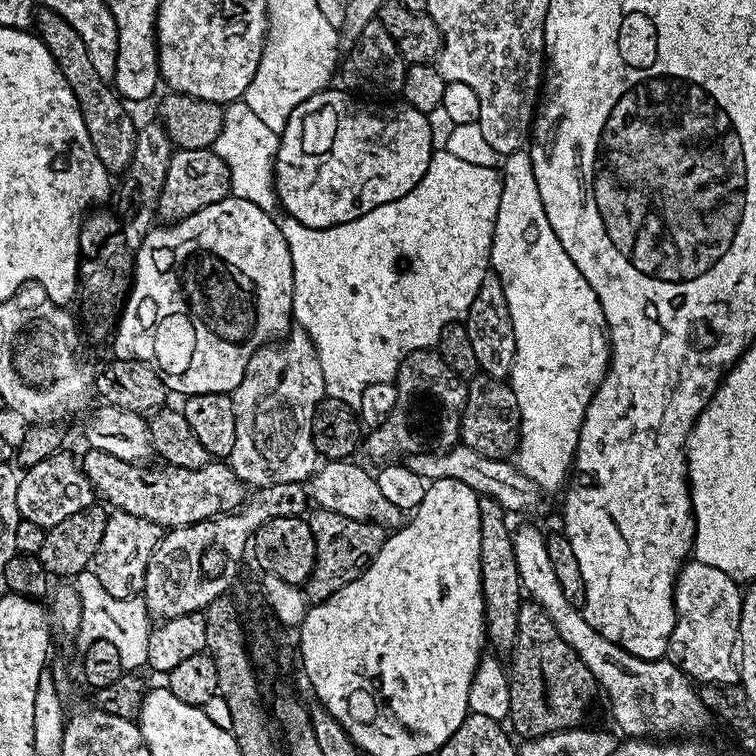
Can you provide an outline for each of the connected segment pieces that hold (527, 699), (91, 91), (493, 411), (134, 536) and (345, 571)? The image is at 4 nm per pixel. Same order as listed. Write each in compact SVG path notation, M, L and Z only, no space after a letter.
M535 602L521 603L518 610L516 640L511 646L512 668L508 672L510 686L510 728L517 737L536 740L551 732L564 732L585 723L588 711L598 696L594 674L574 654L574 650L558 634L558 626L550 622L550 614Z
M40 8L34 16L34 32L50 50L58 70L62 70L66 86L74 90L78 110L86 122L86 134L90 134L94 154L98 154L98 162L102 162L109 174L123 174L130 166L130 158L134 158L138 131L138 124L132 121L131 114L124 109L125 101L109 81L103 80L94 71L94 62L90 62L90 50L86 50L86 42L82 42L78 30L74 30L74 26L70 26L62 14L54 14L54 10L49 8Z
M477 374L467 381L467 386L466 406L460 419L463 447L478 450L478 454L495 460L511 457L520 443L520 411L511 383Z
M116 510L109 515L102 542L98 545L96 559L91 565L91 572L96 575L102 590L114 598L130 598L137 595L144 587L146 566L160 545L162 530L146 518L138 518L123 510Z
M316 508L307 517L307 521L314 534L316 561L310 578L302 587L309 601L319 602L330 598L330 594L338 594L342 586L350 586L354 578L358 578L367 570L378 550L382 550L386 529L381 524L369 524L367 520L346 518L346 514L338 514L325 508Z

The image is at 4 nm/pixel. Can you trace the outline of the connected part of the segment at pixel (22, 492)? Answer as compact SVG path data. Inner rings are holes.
M64 450L53 453L33 468L27 469L18 482L18 510L20 519L29 520L44 529L58 526L62 518L78 514L78 510L89 508L94 503L94 489L84 474L83 467Z

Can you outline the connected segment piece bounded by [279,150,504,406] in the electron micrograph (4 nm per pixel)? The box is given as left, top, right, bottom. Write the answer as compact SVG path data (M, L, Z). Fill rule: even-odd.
M433 151L430 166L426 174L422 174L422 182L410 194L398 198L394 202L386 202L370 214L362 214L362 218L354 218L345 224L330 226L329 228L311 228L302 226L294 217L285 215L279 221L282 238L286 238L286 246L290 246L290 258L294 266L294 290L292 291L292 314L295 323L314 342L314 350L318 354L318 362L322 362L322 378L327 395L338 398L342 402L353 406L359 405L360 395L366 386L374 382L393 383L400 369L401 362L411 352L423 348L435 349L440 343L440 336L449 324L463 321L470 310L470 302L478 294L478 286L482 286L482 278L490 271L490 257L492 254L492 239L494 226L498 218L498 202L502 202L503 175L496 172L488 164L475 164L456 152Z

